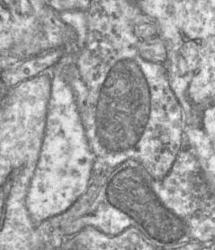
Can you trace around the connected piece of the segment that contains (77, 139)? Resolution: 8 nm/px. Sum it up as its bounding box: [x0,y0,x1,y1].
[26,51,95,225]

